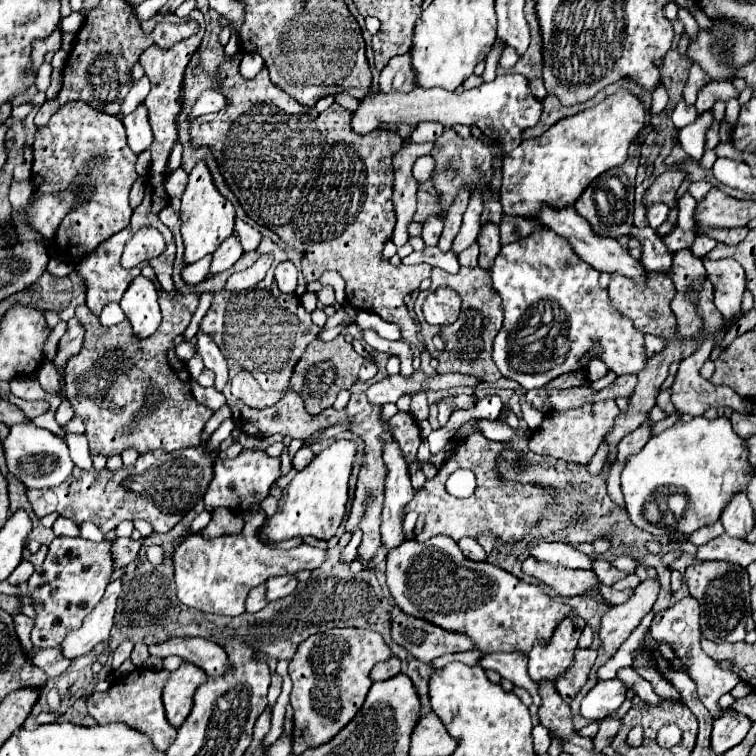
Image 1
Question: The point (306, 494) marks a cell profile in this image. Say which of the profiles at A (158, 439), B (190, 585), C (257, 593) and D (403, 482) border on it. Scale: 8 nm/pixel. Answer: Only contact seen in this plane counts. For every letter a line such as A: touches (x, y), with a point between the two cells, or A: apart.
A: apart
B: touches (260, 540)
C: apart
D: apart

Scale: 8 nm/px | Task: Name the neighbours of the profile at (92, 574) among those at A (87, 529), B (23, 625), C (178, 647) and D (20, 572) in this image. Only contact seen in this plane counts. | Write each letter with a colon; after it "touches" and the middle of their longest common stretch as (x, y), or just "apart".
A: touches (91, 540)
B: touches (30, 636)
C: apart
D: touches (31, 575)

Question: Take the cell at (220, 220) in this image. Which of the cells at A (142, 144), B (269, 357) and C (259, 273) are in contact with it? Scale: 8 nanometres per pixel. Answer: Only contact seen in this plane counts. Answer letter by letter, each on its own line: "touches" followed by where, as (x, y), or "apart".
A: apart
B: touches (182, 240)
C: apart

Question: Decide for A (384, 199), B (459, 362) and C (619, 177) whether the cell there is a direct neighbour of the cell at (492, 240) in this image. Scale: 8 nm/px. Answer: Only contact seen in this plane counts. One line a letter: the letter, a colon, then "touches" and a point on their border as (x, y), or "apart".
A: apart
B: touches (483, 269)
C: apart

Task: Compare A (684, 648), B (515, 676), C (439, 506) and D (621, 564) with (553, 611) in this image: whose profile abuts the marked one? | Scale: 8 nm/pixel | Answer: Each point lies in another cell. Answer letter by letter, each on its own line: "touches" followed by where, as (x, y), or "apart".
A: apart
B: touches (506, 651)
C: touches (436, 536)
D: apart

